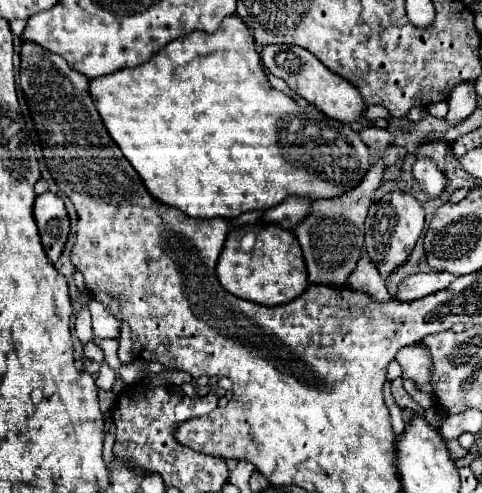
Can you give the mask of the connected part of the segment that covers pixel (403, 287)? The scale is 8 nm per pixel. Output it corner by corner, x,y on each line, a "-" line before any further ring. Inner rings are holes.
415,273
403,279
395,291
395,299
399,301
413,301
435,291
445,289
455,277
451,273

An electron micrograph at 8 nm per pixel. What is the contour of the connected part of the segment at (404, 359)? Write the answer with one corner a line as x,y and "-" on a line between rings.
413,343
413,345
401,347
395,361
403,369
403,375
401,375
403,379
411,379
421,391
433,395
433,387
431,387
433,359
431,359
431,353
429,353
427,345

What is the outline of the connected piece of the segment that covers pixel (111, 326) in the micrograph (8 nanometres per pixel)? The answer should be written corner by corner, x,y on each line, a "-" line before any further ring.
89,297
89,311
93,317
93,333
97,337
105,337
105,339
117,337
117,331
119,331
117,319
101,303
97,303
93,297

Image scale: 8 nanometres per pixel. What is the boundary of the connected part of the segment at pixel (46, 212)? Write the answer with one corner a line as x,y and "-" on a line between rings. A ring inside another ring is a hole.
43,193
35,197
33,205
33,217
39,229
39,237
43,243
43,249
51,263
57,261
57,257
63,251
63,245
69,235
69,217
65,211
63,201
55,193

